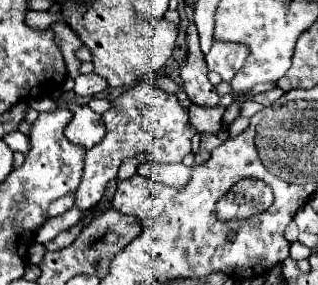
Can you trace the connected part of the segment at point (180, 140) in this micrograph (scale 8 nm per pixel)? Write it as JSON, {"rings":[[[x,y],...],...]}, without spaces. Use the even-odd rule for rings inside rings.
{"rings":[[[149,80],[123,91],[111,103],[111,109],[101,117],[107,127],[107,135],[85,153],[83,177],[75,191],[75,207],[81,211],[89,211],[101,201],[107,183],[115,179],[123,159],[137,153],[147,153],[153,163],[179,163],[187,153],[191,153],[191,137],[195,135],[195,129],[189,125],[185,107],[173,93],[151,87]]]}

